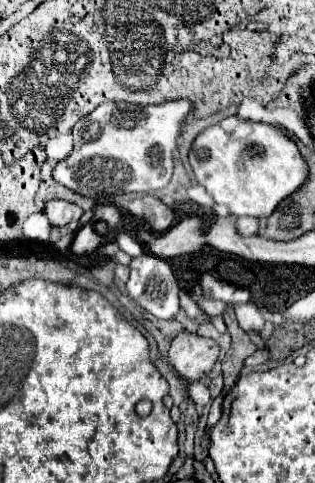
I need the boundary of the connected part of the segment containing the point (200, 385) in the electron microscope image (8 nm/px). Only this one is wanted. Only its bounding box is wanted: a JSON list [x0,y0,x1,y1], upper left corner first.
[188,382,210,406]

